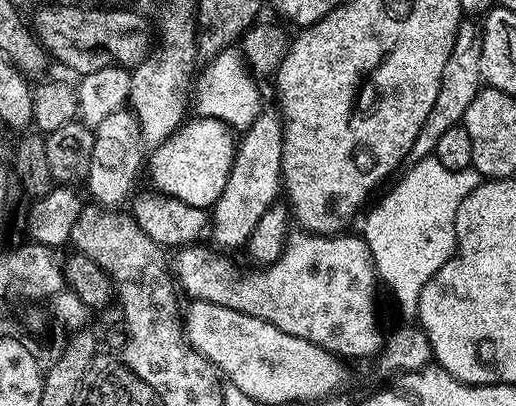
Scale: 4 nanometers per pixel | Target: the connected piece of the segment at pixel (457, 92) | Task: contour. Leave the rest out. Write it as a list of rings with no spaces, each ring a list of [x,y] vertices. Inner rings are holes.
[[[462,17],[459,28],[455,32],[455,44],[451,44],[451,56],[447,56],[447,65],[443,67],[443,80],[439,80],[439,96],[435,96],[435,104],[431,107],[427,120],[423,120],[423,128],[419,128],[419,136],[415,136],[415,144],[411,144],[408,157],[410,163],[430,157],[435,144],[439,144],[439,139],[450,128],[464,123],[465,113],[471,105],[471,100],[475,100],[475,96],[483,88],[481,76],[483,32],[481,27],[482,23],[476,17]]]

